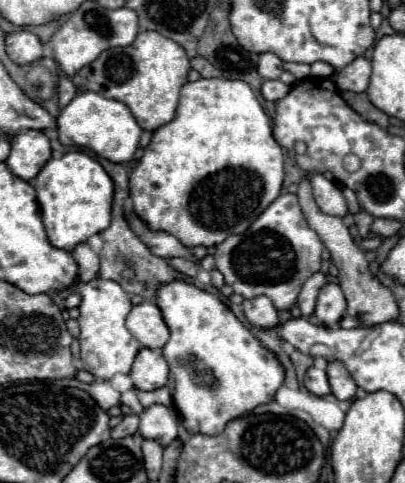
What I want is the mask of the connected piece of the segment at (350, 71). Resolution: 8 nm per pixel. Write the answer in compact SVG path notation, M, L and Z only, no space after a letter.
M357 56L349 66L337 70L335 84L341 92L349 90L361 94L367 90L369 78L371 78L371 62L365 56Z

